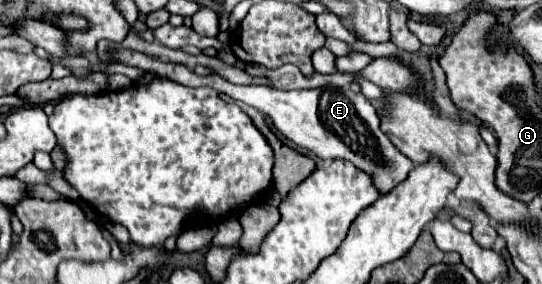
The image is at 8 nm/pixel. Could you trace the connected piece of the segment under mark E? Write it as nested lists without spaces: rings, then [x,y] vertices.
[[[117,49],[113,53],[117,57],[117,63],[123,65],[135,65],[151,73],[165,75],[181,85],[189,87],[201,87],[209,85],[217,89],[219,93],[229,95],[235,101],[243,101],[245,105],[251,105],[271,117],[273,125],[295,145],[309,149],[319,159],[347,159],[359,169],[373,175],[373,181],[379,189],[379,193],[391,191],[395,185],[399,185],[407,173],[413,169],[413,161],[405,157],[385,133],[381,133],[381,119],[377,117],[377,111],[369,103],[369,99],[361,93],[353,93],[349,87],[319,87],[319,89],[301,89],[301,91],[279,91],[263,85],[233,85],[217,75],[197,75],[187,65],[177,65],[159,57],[149,57],[147,53],[137,53],[133,49]]]

